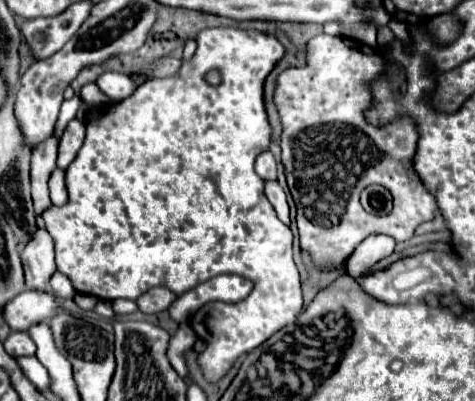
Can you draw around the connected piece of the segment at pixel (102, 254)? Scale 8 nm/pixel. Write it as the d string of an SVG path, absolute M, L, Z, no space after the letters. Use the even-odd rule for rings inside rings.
M207 28L207 30L201 30L195 40L197 40L197 50L195 50L193 58L183 60L177 74L145 82L143 86L139 86L135 90L133 96L129 96L121 102L113 102L111 106L99 108L99 118L91 118L85 122L85 126L87 126L85 142L77 154L77 158L65 170L69 202L59 208L57 206L49 208L43 214L43 220L47 224L47 232L51 234L51 238L55 242L57 270L71 280L71 284L77 292L91 294L101 300L109 300L109 302L113 302L117 298L137 300L139 294L145 294L149 288L159 286L159 284L165 284L175 294L183 294L183 292L195 288L197 284L213 278L215 274L237 274L243 278L251 278L255 282L253 292L239 304L207 303L190 317L190 324L196 335L205 340L205 344L207 344L205 352L199 356L199 364L203 368L205 378L213 382L213 380L219 380L241 354L251 352L253 348L261 346L269 336L273 336L277 330L281 330L287 324L293 324L295 318L299 316L299 310L303 308L303 298L301 298L299 272L293 262L291 230L277 218L273 206L269 204L269 200L263 194L263 180L253 170L255 158L263 150L269 148L269 140L271 140L271 124L269 124L269 118L265 112L265 102L263 102L263 84L265 84L265 78L269 76L269 72L285 56L287 50L277 40L275 34L267 34L267 32L259 32L259 30L241 30L241 28ZM213 68L217 68L221 72L221 84L217 88L213 88L205 82L207 70L213 70Z

